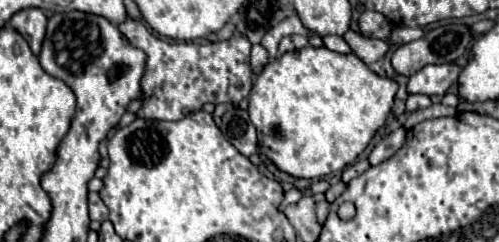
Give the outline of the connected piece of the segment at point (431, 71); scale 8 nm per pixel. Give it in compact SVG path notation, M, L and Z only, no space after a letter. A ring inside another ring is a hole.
M445 63L441 67L423 67L421 71L417 71L415 75L409 77L407 83L407 91L409 93L423 93L423 95L439 95L443 97L447 93L447 89L451 85L455 85L457 75L459 75L461 67L453 65L453 63Z

